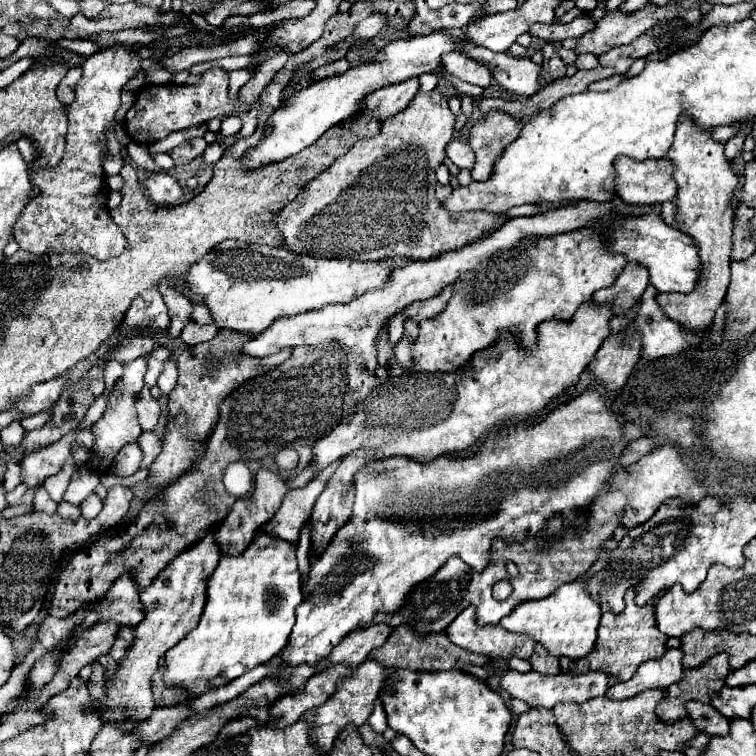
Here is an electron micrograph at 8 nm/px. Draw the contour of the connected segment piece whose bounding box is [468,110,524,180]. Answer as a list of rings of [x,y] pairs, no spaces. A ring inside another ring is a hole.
[[[492,110],[484,118],[470,126],[470,146],[476,154],[476,164],[472,168],[474,180],[488,180],[492,174],[494,160],[502,150],[514,142],[522,130],[524,122],[512,118],[506,112]]]

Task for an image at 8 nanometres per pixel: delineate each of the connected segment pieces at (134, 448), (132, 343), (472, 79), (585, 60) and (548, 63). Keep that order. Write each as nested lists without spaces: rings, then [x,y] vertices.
[[[126,444],[120,454],[116,454],[114,458],[114,466],[112,472],[116,476],[132,476],[142,462],[142,450],[138,448],[138,444]]]
[[[132,336],[128,340],[124,340],[124,346],[120,346],[112,356],[106,358],[108,360],[118,360],[118,362],[132,362],[144,354],[148,354],[150,350],[154,350],[156,344],[150,344],[148,336]]]
[[[462,52],[444,54],[442,64],[452,76],[460,78],[462,82],[476,84],[480,88],[488,88],[492,84],[492,72],[486,66],[480,66],[478,62],[472,62],[472,58],[468,58]]]
[[[580,54],[578,60],[576,60],[576,68],[578,70],[592,70],[592,68],[598,68],[598,56],[594,54]]]
[[[546,44],[542,48],[542,54],[544,54],[544,72],[542,72],[542,78],[546,76],[548,80],[556,80],[556,78],[562,78],[566,76],[566,64],[562,62],[562,58],[558,56],[554,44]]]

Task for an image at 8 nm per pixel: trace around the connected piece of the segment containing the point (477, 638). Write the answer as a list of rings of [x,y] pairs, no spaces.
[[[464,608],[446,628],[448,638],[470,652],[486,654],[490,658],[530,658],[534,650],[534,640],[528,634],[514,634],[502,630],[502,626],[478,626],[476,608]]]

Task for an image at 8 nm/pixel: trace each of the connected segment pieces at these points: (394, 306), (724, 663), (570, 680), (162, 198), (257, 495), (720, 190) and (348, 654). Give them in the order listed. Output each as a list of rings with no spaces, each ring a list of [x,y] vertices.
[[[580,200],[576,204],[558,206],[558,208],[552,208],[552,210],[544,212],[544,214],[536,214],[536,216],[530,216],[530,218],[512,218],[500,230],[494,230],[486,238],[478,238],[478,240],[474,240],[474,242],[470,242],[470,244],[466,244],[466,246],[462,246],[458,250],[450,250],[450,252],[440,254],[436,258],[412,260],[412,262],[396,268],[390,274],[390,280],[380,290],[368,290],[368,294],[362,294],[362,298],[356,298],[356,300],[352,300],[348,304],[324,306],[320,310],[304,312],[300,316],[278,318],[272,326],[268,326],[268,330],[264,330],[264,334],[258,334],[256,338],[248,340],[242,346],[242,354],[250,356],[250,358],[264,358],[264,356],[280,352],[282,348],[308,346],[308,344],[318,346],[318,344],[336,340],[342,346],[352,348],[352,352],[362,358],[366,370],[370,374],[374,374],[374,370],[376,370],[374,340],[376,340],[376,334],[382,330],[384,322],[390,316],[404,310],[406,306],[410,306],[416,300],[426,300],[426,298],[438,296],[442,292],[442,288],[452,286],[462,274],[474,270],[476,266],[480,266],[482,262],[486,262],[488,258],[492,258],[498,252],[512,250],[514,246],[522,244],[530,236],[550,238],[550,236],[556,236],[556,234],[580,230],[580,228],[586,228],[592,220],[602,218],[602,216],[612,214],[612,212],[616,212],[614,202],[598,204],[598,202],[590,202],[590,200]]]
[[[724,652],[712,656],[698,668],[684,670],[680,682],[672,684],[664,692],[664,700],[658,704],[656,714],[664,722],[676,722],[688,716],[686,702],[698,700],[704,704],[712,702],[712,694],[720,694],[730,672],[728,656]]]
[[[508,670],[502,680],[500,686],[510,692],[514,698],[524,700],[528,706],[544,706],[544,708],[554,708],[558,702],[586,702],[590,698],[602,696],[608,690],[608,676],[604,676],[602,672],[588,672],[588,674],[580,674],[580,676],[572,676],[572,674],[554,674],[554,676],[544,676],[540,672],[516,672],[516,670]]]
[[[150,172],[144,184],[150,200],[160,206],[172,206],[182,196],[182,186],[168,172]]]
[[[258,470],[256,478],[254,478],[254,492],[250,498],[246,500],[236,500],[236,504],[230,508],[230,512],[226,514],[222,526],[216,530],[216,542],[220,542],[220,548],[224,554],[242,554],[246,550],[246,546],[252,542],[254,532],[264,526],[280,508],[284,496],[288,492],[288,484],[284,478],[280,478],[278,474],[270,472],[270,470]]]
[[[680,116],[674,144],[668,150],[668,158],[674,162],[674,180],[678,184],[676,196],[676,220],[686,224],[684,234],[692,236],[700,248],[700,282],[690,294],[658,294],[656,302],[660,308],[676,322],[682,322],[690,330],[704,330],[712,324],[716,308],[726,296],[730,282],[730,254],[732,249],[732,229],[734,190],[738,176],[734,174],[730,160],[724,154],[724,144],[712,140],[712,130],[698,128],[688,116]]]
[[[372,624],[364,630],[356,630],[352,634],[348,634],[344,638],[344,642],[340,642],[340,646],[336,646],[336,650],[332,650],[328,662],[324,662],[324,666],[338,664],[338,662],[348,662],[352,666],[362,664],[368,654],[376,648],[380,648],[388,636],[392,634],[392,628],[388,628],[388,624]]]

